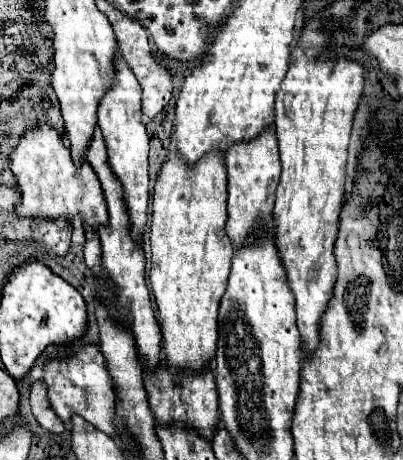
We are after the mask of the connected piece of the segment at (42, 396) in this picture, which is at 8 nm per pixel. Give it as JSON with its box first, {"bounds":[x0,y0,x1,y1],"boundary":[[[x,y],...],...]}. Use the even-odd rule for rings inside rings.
{"bounds":[31,380,65,434],"boundary":[[[39,380],[31,386],[31,412],[35,416],[35,420],[49,432],[53,434],[61,434],[65,430],[65,424],[61,422],[61,418],[53,412],[49,400],[47,400],[47,392],[45,392],[45,382]]]}

